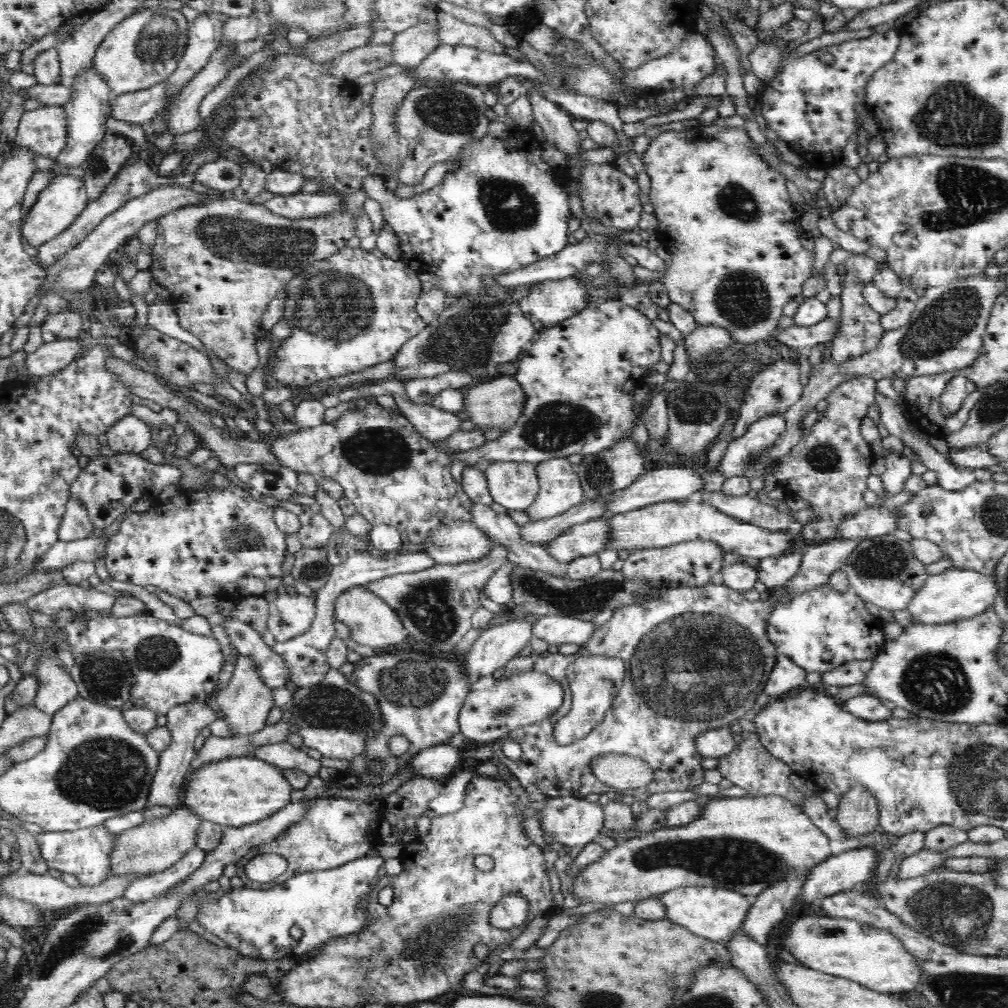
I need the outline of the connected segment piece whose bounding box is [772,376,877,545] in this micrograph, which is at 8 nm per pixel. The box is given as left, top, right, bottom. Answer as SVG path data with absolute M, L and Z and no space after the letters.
M856 376L856 378L848 378L838 388L832 390L826 398L829 405L823 412L823 416L808 430L803 431L800 442L792 447L790 454L785 456L778 466L772 468L772 474L776 478L778 486L807 500L812 507L812 512L818 514L818 516L814 516L812 522L802 528L802 538L805 538L808 545L840 539L842 522L852 514L869 507L868 502L864 500L864 491L870 479L870 464L876 457L862 438L860 424L867 416L870 404L874 404L876 381L870 377Z

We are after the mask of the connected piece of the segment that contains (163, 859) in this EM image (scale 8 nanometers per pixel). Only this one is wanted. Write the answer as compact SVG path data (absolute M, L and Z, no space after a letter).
M180 803L170 814L145 820L140 826L120 833L116 850L110 856L112 875L165 871L198 846L198 830L202 822L204 819L192 807Z

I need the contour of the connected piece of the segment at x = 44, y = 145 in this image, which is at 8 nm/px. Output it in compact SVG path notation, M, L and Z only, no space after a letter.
M44 106L24 111L14 146L34 150L40 157L56 160L68 141L67 116L63 106Z

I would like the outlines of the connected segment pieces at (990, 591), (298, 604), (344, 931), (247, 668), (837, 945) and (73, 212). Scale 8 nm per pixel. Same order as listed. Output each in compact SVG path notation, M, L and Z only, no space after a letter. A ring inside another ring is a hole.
M952 567L940 574L928 577L926 584L916 592L908 611L912 620L934 625L975 618L978 614L983 614L988 608L993 607L999 590L999 582L994 574Z
M284 593L269 602L267 628L274 634L277 642L287 642L310 631L317 616L316 599L316 596L306 596L306 594Z
M380 856L362 857L330 870L294 875L294 878L270 890L236 888L218 900L210 900L204 886L200 886L186 895L183 901L196 898L196 922L208 934L218 936L244 956L264 961L278 960L284 956L308 956L331 938L356 934L364 928L364 913L360 911L360 906L372 893L372 882L384 860ZM292 926L302 930L300 940L291 937Z
M243 655L238 656L233 676L228 680L228 684L215 694L214 703L218 710L222 710L224 722L228 726L228 734L232 738L256 734L256 732L264 730L266 725L275 719L274 692L260 679L252 659Z
M804 915L790 924L784 948L808 968L848 978L879 993L912 992L924 976L916 955L898 935L858 919Z
M72 174L56 175L56 178L53 178L52 182L41 191L32 213L24 224L21 224L21 236L28 241L28 244L38 248L41 244L64 232L80 217L89 202L85 182L82 178L72 176Z

